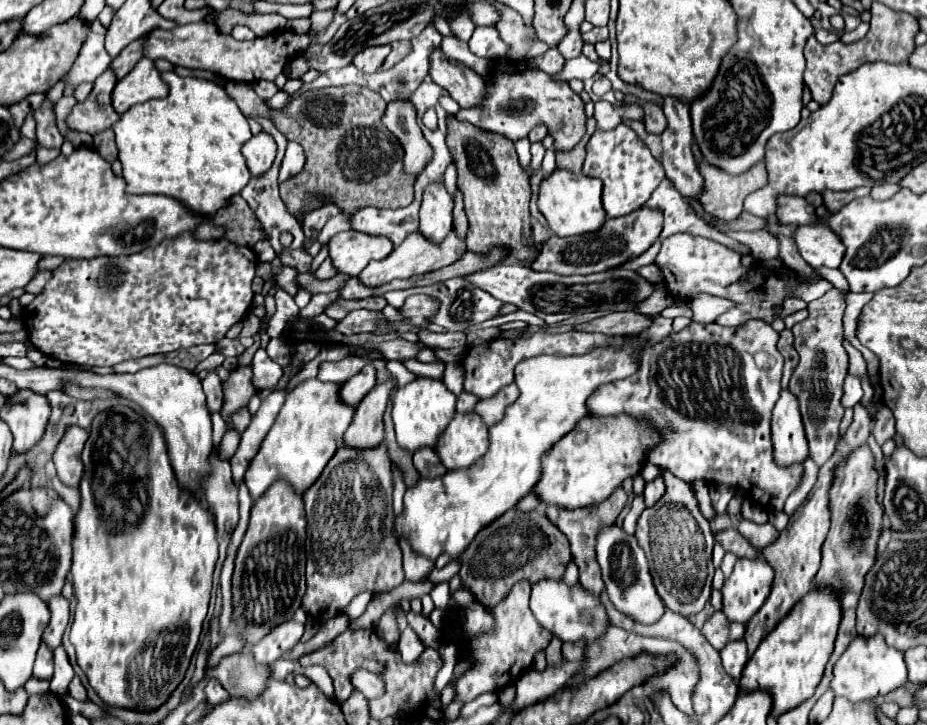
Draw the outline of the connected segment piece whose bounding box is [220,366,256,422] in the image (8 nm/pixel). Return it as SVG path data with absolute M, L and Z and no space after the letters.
M236 368L230 372L230 380L224 382L224 408L222 418L228 422L230 414L238 410L240 406L246 406L248 400L256 394L256 388L252 386L252 368Z

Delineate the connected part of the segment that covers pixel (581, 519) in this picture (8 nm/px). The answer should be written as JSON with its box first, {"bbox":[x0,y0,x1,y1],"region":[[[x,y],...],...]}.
{"bbox":[546,488,626,596],"region":[[[618,488],[608,500],[596,504],[596,506],[588,506],[588,508],[576,508],[576,510],[566,510],[566,508],[558,508],[558,506],[546,506],[546,516],[548,520],[552,520],[552,524],[556,524],[560,528],[560,532],[568,538],[570,546],[572,546],[572,558],[576,560],[578,568],[580,568],[580,582],[586,584],[588,590],[596,592],[596,596],[600,596],[602,588],[604,588],[604,582],[600,578],[600,566],[596,562],[596,552],[594,552],[594,546],[596,546],[596,536],[602,528],[606,526],[614,526],[620,512],[624,510],[626,506],[626,494],[624,494],[624,488]]]}

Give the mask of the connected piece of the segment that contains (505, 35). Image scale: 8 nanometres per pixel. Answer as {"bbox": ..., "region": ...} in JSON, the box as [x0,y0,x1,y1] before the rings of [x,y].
{"bbox":[496,6,550,62],"region":[[[508,6],[502,8],[502,18],[500,18],[500,24],[496,24],[496,28],[498,28],[500,40],[504,40],[510,46],[506,56],[512,62],[540,56],[550,48],[548,44],[538,40],[534,28],[526,26],[522,16]]]}

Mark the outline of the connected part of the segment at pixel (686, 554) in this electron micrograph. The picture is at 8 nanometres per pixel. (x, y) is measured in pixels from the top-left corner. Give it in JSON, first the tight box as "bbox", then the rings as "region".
{"bbox":[636,472,714,616],"region":[[[664,472],[666,494],[652,508],[646,508],[636,524],[636,540],[650,562],[650,576],[654,588],[666,608],[690,616],[700,612],[710,600],[712,592],[712,546],[714,534],[708,520],[702,516],[694,492],[688,482],[676,480],[670,472]]]}

